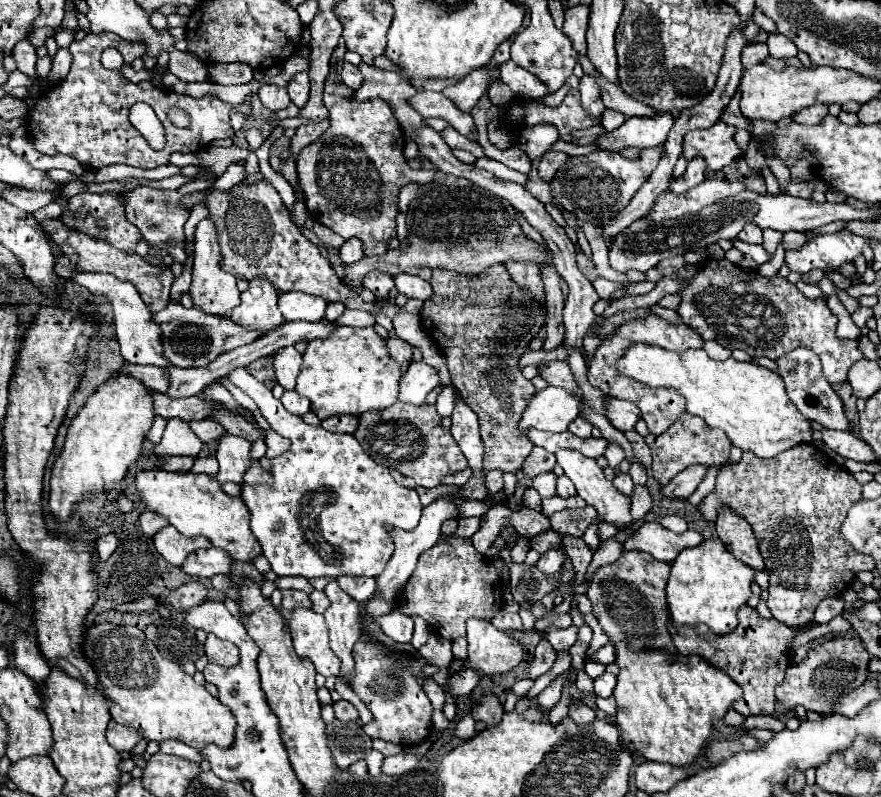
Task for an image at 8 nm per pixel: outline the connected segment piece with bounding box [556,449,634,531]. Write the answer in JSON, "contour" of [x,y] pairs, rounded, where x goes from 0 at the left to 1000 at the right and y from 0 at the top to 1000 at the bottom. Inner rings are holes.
{"contour":[[[638,563],[631,568],[631,578],[633,583],[640,588],[642,598],[654,609],[654,619],[677,639],[679,644],[679,651],[681,654],[688,654],[688,656],[695,656],[701,661],[701,666],[708,666],[713,661],[717,661],[720,651],[715,646],[715,624],[713,621],[706,621],[688,598],[686,598],[686,591],[679,586],[679,581],[670,573],[663,573],[661,568],[654,568],[654,566],[645,566],[645,563]]]}

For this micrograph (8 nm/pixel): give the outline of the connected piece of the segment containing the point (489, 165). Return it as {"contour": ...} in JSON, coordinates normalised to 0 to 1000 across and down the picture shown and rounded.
{"contour":[[[545,197],[545,199],[538,202],[538,207],[552,212],[552,215],[556,215],[556,217],[570,222],[570,225],[579,225],[579,227],[590,230],[590,232],[597,230],[597,220],[593,220],[593,217],[588,217],[588,215],[583,215],[583,212],[577,212],[574,207],[565,205],[565,202],[558,202],[558,199],[552,199],[552,197]]]}

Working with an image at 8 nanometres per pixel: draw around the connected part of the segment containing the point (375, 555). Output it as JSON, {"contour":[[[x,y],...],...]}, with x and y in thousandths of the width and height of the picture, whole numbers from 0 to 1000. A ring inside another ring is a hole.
{"contour":[[[277,460],[266,463],[259,471],[259,476],[293,508],[295,518],[306,531],[306,536],[316,546],[327,548],[331,556],[325,568],[306,578],[311,588],[311,614],[304,614],[300,609],[275,611],[275,626],[286,644],[286,654],[284,654],[286,669],[295,679],[300,699],[306,704],[309,716],[316,724],[343,721],[347,726],[387,721],[406,723],[406,719],[415,719],[413,724],[429,724],[447,694],[447,681],[438,669],[438,659],[454,664],[470,664],[479,644],[474,619],[470,614],[449,606],[436,583],[425,581],[413,568],[413,563],[409,561],[402,546],[375,543],[365,536],[347,533],[338,521],[327,518],[318,506],[318,501],[313,501],[309,491],[302,483],[297,483],[293,476],[288,476]]]}

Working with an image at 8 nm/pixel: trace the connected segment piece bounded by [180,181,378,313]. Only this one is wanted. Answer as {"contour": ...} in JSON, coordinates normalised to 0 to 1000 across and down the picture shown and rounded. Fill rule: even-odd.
{"contour":[[[293,227],[286,232],[268,232],[259,240],[234,237],[211,245],[204,257],[216,267],[222,257],[234,257],[236,272],[243,272],[247,282],[247,305],[252,307],[252,332],[270,350],[302,348],[316,365],[345,365],[370,378],[388,378],[395,388],[411,388],[425,393],[429,383],[411,378],[411,373],[395,358],[386,355],[372,325],[363,320],[363,310],[354,307],[341,287],[329,277],[329,267],[322,260],[316,240]]]}

